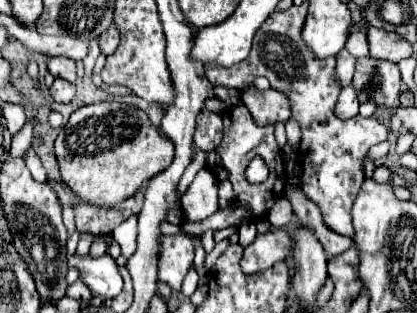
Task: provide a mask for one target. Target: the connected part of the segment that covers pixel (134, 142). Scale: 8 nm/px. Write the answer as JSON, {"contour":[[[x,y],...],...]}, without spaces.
{"contour":[[[93,102],[77,108],[55,140],[55,156],[69,190],[81,200],[117,204],[133,196],[145,180],[173,162],[173,144],[157,132],[147,114],[123,102]]]}

